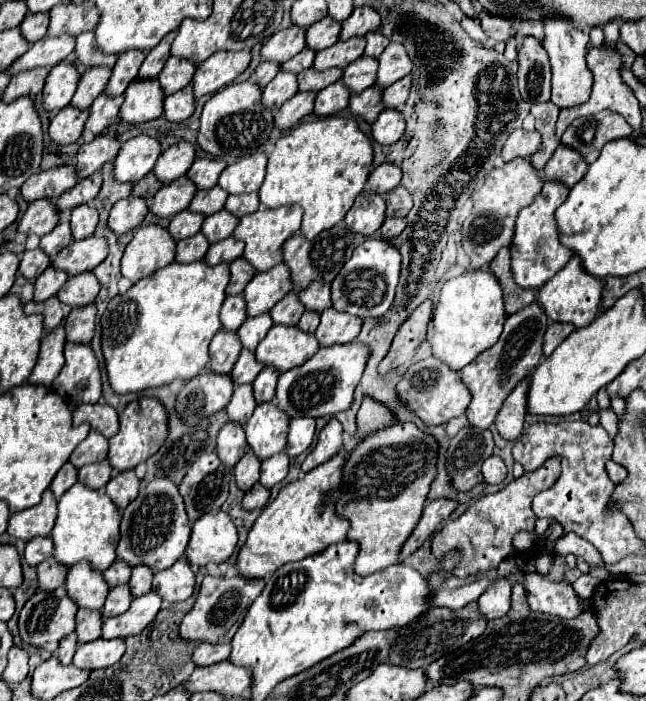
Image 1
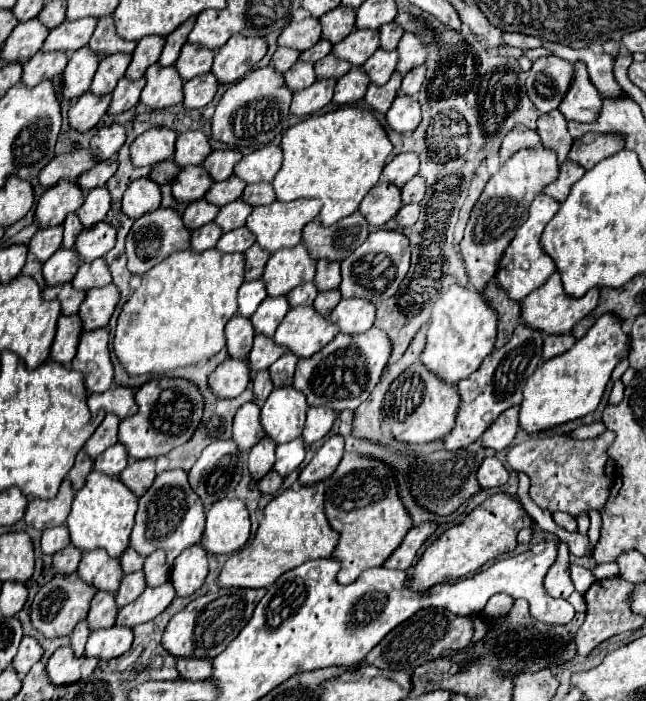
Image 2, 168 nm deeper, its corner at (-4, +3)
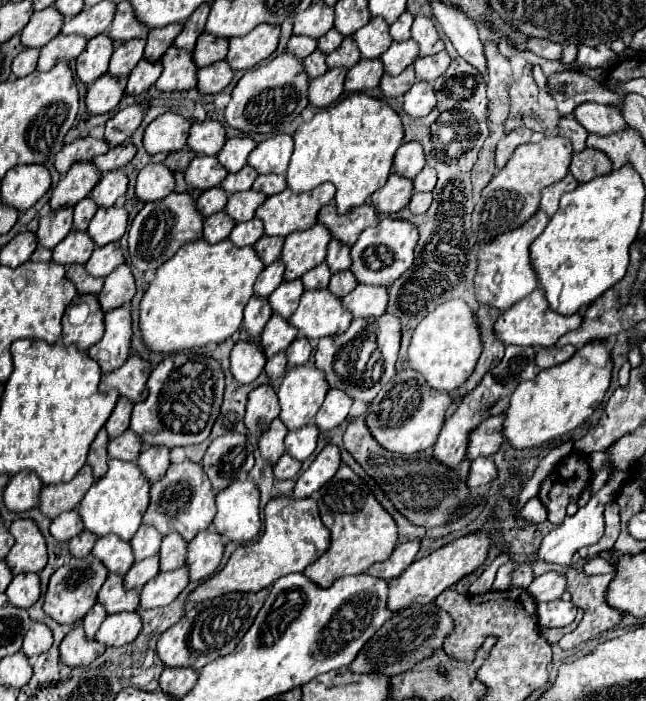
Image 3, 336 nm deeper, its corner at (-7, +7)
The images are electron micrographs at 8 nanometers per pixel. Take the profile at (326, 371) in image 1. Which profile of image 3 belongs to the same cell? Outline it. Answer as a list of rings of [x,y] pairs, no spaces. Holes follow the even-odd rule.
[[[391,314],[379,318],[355,318],[343,336],[329,336],[319,340],[315,350],[315,366],[325,372],[329,388],[343,390],[353,400],[363,400],[369,404],[381,386],[395,374],[395,362],[399,352],[401,326]]]

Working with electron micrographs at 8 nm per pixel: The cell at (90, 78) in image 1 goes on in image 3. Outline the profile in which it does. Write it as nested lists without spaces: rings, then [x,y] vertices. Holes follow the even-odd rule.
[[[129,40],[117,46],[117,50],[111,56],[109,62],[109,70],[107,74],[113,78],[121,78],[121,76],[129,76],[129,72],[137,66],[137,62],[143,58],[143,48],[145,48],[145,40]]]

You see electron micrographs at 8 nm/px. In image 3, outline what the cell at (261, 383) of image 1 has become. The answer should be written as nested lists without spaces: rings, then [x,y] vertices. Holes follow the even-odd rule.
[[[297,336],[291,346],[285,350],[285,356],[287,356],[287,368],[293,368],[293,366],[301,366],[305,362],[309,362],[311,358],[311,344],[307,338],[303,336]]]

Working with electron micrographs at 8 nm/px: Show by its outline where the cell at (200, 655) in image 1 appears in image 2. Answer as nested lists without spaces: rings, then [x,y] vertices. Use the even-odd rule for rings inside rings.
[[[176,660],[176,670],[182,680],[206,680],[212,672],[212,660]]]

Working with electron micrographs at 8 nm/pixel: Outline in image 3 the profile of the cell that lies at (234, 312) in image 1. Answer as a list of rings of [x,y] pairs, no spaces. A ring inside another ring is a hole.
[[[277,260],[277,262],[273,262],[271,266],[267,266],[261,274],[259,274],[259,278],[257,278],[257,282],[255,282],[255,294],[253,296],[261,296],[261,298],[267,298],[281,282],[283,282],[283,264],[281,264],[281,260]]]

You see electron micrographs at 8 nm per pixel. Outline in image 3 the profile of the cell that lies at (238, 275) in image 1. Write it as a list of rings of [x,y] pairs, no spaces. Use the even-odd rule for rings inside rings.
[[[261,236],[261,240],[257,240],[253,244],[257,256],[261,258],[263,266],[269,266],[273,264],[279,254],[281,254],[281,248],[283,248],[283,238],[271,238],[271,236]]]

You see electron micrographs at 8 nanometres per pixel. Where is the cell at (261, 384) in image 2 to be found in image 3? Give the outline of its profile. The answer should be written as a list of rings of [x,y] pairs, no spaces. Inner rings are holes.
[[[279,352],[277,356],[269,358],[265,364],[265,374],[269,378],[271,384],[277,384],[281,380],[281,376],[285,374],[285,354]]]

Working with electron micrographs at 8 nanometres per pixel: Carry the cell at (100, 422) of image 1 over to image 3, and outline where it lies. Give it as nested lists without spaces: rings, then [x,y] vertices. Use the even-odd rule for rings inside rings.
[[[129,356],[119,370],[101,376],[99,390],[101,392],[117,390],[121,398],[127,398],[129,402],[137,404],[147,398],[147,388],[145,388],[147,376],[149,376],[147,364],[137,356]]]

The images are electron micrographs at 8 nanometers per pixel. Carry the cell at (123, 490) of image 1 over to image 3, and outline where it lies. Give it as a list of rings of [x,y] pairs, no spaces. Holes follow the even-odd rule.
[[[151,446],[141,450],[137,458],[137,466],[141,468],[141,474],[153,484],[163,478],[163,474],[169,468],[169,448],[161,446]]]

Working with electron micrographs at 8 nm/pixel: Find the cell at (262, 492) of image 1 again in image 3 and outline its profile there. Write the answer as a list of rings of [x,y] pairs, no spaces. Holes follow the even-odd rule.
[[[283,454],[279,462],[273,466],[273,474],[277,480],[289,480],[299,472],[299,468],[301,468],[301,462],[293,460],[289,454]]]

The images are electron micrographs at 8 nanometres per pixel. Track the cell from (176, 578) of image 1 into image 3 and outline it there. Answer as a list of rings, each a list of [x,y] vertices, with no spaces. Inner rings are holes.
[[[207,528],[195,536],[193,542],[187,544],[187,568],[189,568],[189,580],[205,580],[209,578],[223,556],[223,540],[217,536],[215,528]]]

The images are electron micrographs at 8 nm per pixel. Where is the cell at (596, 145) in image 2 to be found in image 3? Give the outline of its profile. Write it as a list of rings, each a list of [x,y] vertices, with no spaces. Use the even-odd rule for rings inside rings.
[[[585,148],[583,152],[573,154],[571,158],[571,172],[579,184],[595,176],[609,174],[611,170],[613,170],[613,164],[609,164],[609,158],[605,156],[605,152],[597,152],[595,148]]]

